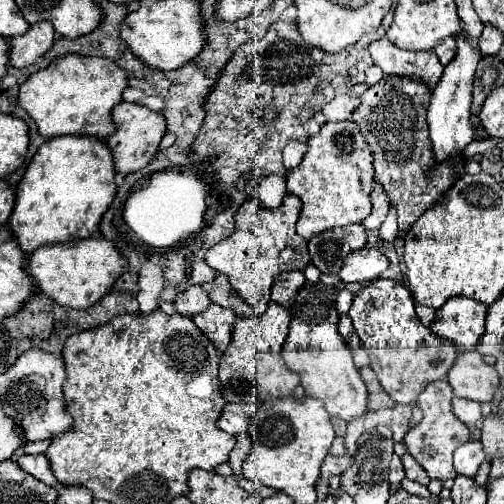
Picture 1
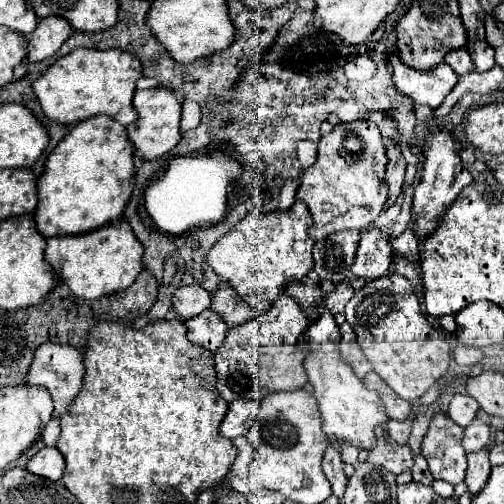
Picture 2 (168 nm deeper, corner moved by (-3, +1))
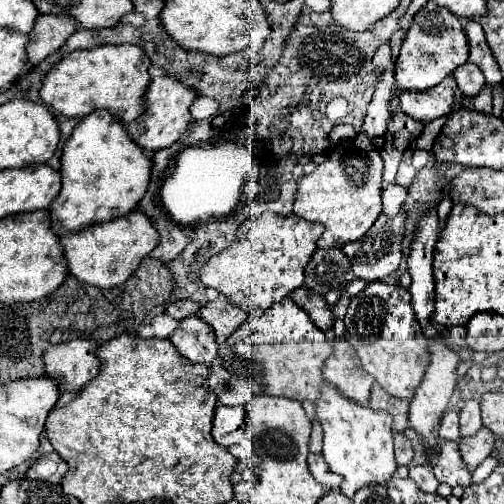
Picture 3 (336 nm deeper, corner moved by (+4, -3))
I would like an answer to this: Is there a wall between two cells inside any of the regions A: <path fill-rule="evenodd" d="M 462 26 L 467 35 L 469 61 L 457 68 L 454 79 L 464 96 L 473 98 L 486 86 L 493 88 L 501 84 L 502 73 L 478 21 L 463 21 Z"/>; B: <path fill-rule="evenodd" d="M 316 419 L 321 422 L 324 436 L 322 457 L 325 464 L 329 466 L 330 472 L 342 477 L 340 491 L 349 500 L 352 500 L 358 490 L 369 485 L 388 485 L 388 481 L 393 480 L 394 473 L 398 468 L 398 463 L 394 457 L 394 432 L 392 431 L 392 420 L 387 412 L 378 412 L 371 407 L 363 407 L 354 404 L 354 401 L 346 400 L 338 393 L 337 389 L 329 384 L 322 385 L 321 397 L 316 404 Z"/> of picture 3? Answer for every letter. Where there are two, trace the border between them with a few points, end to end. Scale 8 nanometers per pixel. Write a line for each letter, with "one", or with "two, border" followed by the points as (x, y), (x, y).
A: two, border (469, 61), (481, 71), (486, 85)
B: one

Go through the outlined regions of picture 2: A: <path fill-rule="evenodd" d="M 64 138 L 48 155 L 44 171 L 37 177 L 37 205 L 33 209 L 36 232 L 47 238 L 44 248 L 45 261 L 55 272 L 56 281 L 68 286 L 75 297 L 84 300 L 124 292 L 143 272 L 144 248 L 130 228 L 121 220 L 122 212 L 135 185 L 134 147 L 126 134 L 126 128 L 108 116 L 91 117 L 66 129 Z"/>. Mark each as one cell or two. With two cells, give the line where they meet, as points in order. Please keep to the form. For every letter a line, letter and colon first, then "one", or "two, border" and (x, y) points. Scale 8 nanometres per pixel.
A: two, border (120, 220), (78, 234), (65, 234), (47, 238)

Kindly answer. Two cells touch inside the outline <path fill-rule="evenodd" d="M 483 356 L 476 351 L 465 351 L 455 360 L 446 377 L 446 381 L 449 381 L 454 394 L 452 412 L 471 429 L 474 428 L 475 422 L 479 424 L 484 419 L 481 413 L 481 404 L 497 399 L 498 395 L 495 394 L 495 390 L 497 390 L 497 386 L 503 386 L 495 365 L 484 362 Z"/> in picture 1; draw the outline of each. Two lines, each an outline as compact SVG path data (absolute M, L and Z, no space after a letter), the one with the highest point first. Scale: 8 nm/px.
M465 351L455 360L446 377L446 381L449 381L453 390L454 397L473 400L481 404L493 402L494 399L498 398L495 390L497 390L497 386L503 386L502 380L500 380L495 365L484 362L483 356L476 351Z
M452 398L452 412L457 416L463 424L468 428L473 429L473 424L479 424L484 419L481 413L481 403L473 400L466 400L465 398Z

